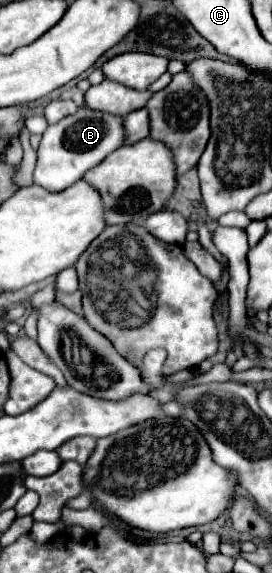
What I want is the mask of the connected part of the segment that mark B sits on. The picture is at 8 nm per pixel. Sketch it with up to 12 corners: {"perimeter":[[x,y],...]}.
{"perimeter":[[122,115],[48,125],[34,183],[68,189],[126,143]]}

